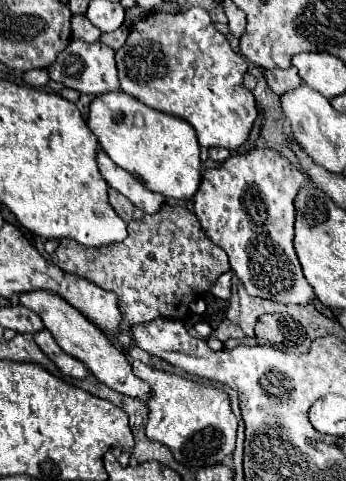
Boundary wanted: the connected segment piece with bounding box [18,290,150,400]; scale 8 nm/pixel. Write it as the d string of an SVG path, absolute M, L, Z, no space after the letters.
M36 290L36 292L24 292L18 296L20 304L38 312L44 326L50 330L50 334L54 336L54 340L60 344L60 348L78 358L80 362L84 362L88 366L88 370L100 380L104 382L106 386L110 386L112 390L120 392L120 394L126 394L126 396L134 396L134 398L140 398L140 400L148 400L150 398L150 388L148 384L144 384L140 378L134 376L132 372L132 366L126 358L124 352L120 352L112 342L110 338L94 324L90 322L78 308L74 308L70 302L66 302L60 294L54 294L50 290Z

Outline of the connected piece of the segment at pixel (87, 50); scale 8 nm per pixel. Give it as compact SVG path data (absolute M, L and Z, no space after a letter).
M74 40L70 42L70 46L58 54L54 66L50 66L50 78L56 82L62 82L64 86L78 90L82 94L92 94L92 96L100 96L106 92L116 92L120 90L118 84L118 70L116 70L116 62L114 62L114 50L108 48L102 42L94 42L88 44L84 40Z

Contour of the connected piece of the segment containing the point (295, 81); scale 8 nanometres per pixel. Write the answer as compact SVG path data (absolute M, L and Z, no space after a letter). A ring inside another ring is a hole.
M294 66L286 70L262 70L262 72L268 80L268 86L280 96L302 86L302 78L298 78L298 72L294 70Z

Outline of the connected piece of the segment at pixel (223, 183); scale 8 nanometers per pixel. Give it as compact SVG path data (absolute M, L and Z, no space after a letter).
M254 148L248 154L232 156L218 168L206 170L202 184L194 194L194 214L198 216L204 234L220 246L228 258L230 268L246 286L250 296L268 298L280 304L308 304L314 300L314 290L306 282L300 262L296 258L292 238L294 238L294 198L300 186L306 182L306 176L288 162L280 152L272 148Z

